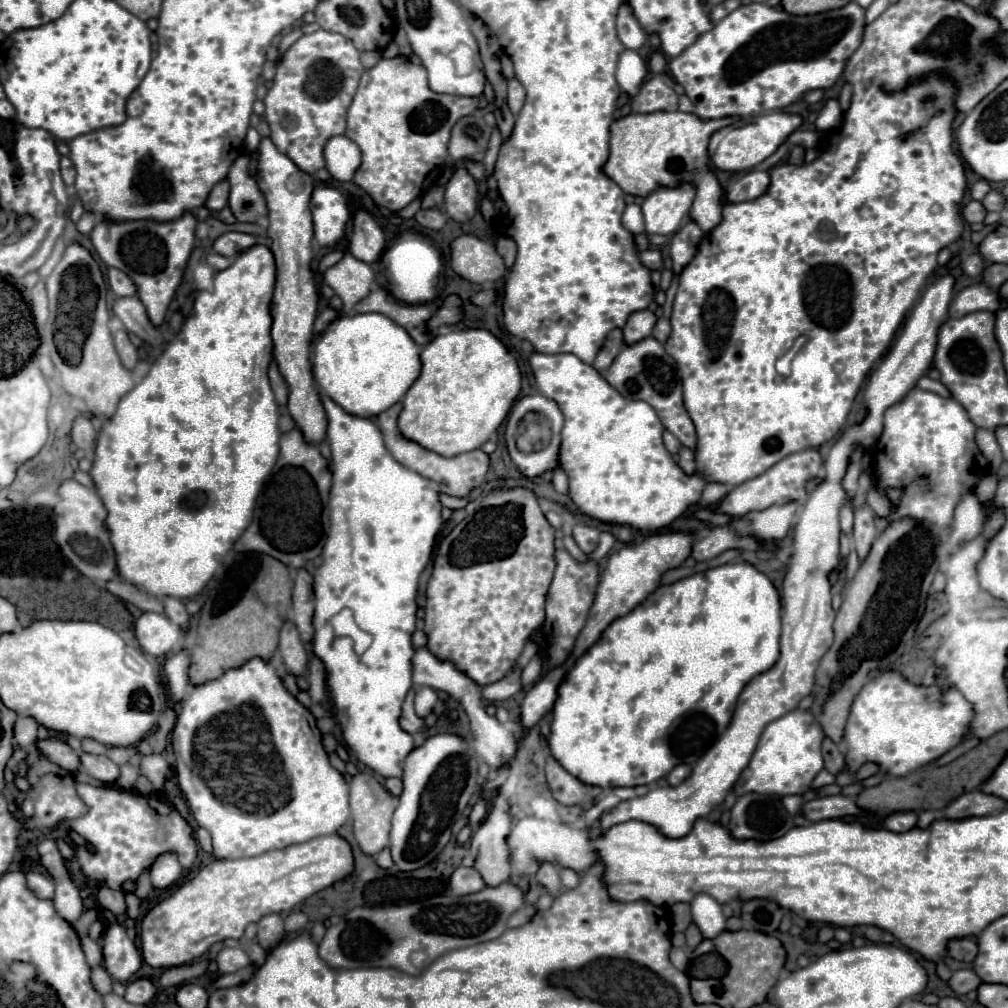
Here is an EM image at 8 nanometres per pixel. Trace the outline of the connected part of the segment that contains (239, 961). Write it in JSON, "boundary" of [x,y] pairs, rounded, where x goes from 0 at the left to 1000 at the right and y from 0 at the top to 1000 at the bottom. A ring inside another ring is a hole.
{"boundary":[[[224,939],[224,941],[220,941],[220,943],[216,945],[214,955],[216,955],[218,965],[234,965],[234,963],[246,959],[246,957],[248,957],[248,951],[246,951],[246,947],[242,945],[242,941],[238,941],[238,939],[236,939],[236,941]]]}

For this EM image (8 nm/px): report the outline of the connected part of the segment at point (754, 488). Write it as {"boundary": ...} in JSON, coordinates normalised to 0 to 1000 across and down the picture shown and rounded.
{"boundary":[[[800,445],[794,449],[786,449],[780,455],[776,455],[774,459],[770,459],[768,463],[764,463],[758,471],[744,475],[728,485],[722,487],[722,491],[714,497],[714,501],[708,505],[710,509],[720,509],[726,513],[736,513],[742,511],[746,507],[758,507],[764,501],[780,501],[780,499],[792,499],[798,501],[800,499],[800,479],[804,475],[808,475],[813,469],[815,463],[815,453],[810,445]]]}

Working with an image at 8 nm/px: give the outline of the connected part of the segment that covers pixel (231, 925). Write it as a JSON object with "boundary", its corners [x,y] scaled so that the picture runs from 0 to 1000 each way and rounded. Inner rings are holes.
{"boundary":[[[335,826],[312,830],[304,836],[286,838],[282,842],[264,844],[254,850],[246,852],[230,852],[230,854],[210,854],[202,862],[194,866],[192,872],[185,874],[175,882],[173,888],[157,896],[141,914],[139,936],[141,936],[141,949],[151,959],[175,959],[192,953],[194,949],[202,947],[210,936],[222,932],[240,932],[242,922],[246,916],[258,914],[262,908],[288,904],[292,898],[300,896],[302,892],[310,890],[312,886],[329,880],[333,874],[345,870],[351,864],[351,848],[347,836],[337,830]]]}

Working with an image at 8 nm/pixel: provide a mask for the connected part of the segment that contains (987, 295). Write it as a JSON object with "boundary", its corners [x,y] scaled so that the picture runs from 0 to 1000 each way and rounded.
{"boundary":[[[968,281],[968,283],[954,287],[946,295],[946,299],[942,301],[940,313],[942,314],[956,314],[964,309],[984,309],[986,311],[990,305],[992,305],[990,289],[984,289],[978,283]]]}

